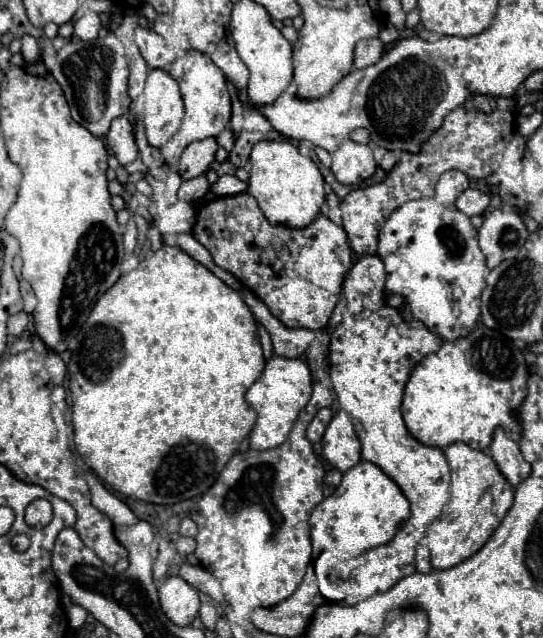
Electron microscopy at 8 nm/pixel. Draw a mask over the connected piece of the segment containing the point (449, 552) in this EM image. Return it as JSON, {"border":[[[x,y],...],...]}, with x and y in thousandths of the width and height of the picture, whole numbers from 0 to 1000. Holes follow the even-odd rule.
{"border":[[[832,694],[818,704],[818,710],[832,732],[832,776],[829,788],[818,795],[810,820],[796,820],[785,832],[785,854],[803,892],[825,892],[873,870],[913,832],[947,782],[947,763],[939,754],[924,745],[910,723],[891,719],[902,716],[899,710],[866,704],[855,694]],[[906,770],[917,770],[917,776],[895,776]]]}

